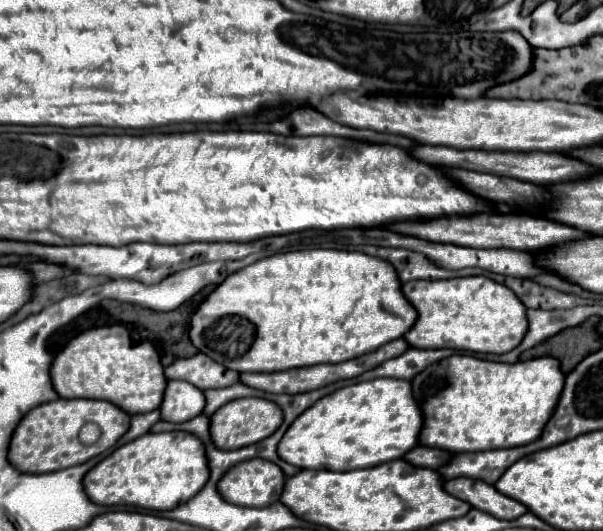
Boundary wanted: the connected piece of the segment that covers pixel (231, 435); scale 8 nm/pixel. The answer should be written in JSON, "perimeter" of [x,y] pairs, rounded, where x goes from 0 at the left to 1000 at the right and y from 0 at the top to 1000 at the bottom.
{"perimeter":[[[433,748],[390,751],[353,778],[350,823],[363,846],[396,846],[406,838],[430,834],[439,823],[449,823],[449,815],[456,815],[456,808],[463,808],[466,797],[469,797],[469,774],[453,755],[443,755]]]}

